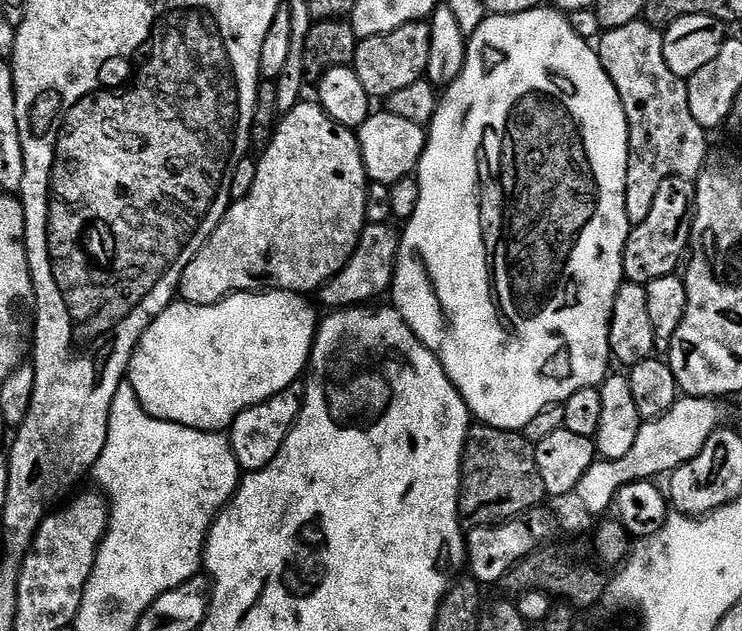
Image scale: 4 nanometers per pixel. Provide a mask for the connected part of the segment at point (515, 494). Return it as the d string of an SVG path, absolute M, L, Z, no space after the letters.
M476 426L469 431L460 481L460 514L465 521L478 525L511 520L543 505L547 496L533 441L501 428Z

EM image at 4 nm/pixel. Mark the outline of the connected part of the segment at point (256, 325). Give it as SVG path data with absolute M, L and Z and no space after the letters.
M241 290L216 304L185 304L174 302L145 330L142 338L136 343L136 348L132 352L132 357L128 363L126 373L127 383L134 386L142 406L151 416L156 416L160 420L169 420L175 424L184 424L188 428L205 428L208 432L219 432L231 429L233 422L250 406L260 404L263 400L268 400L274 394L282 390L293 387L297 383L300 371L307 369L312 355L312 346L316 343L316 333L318 331L318 316L316 312L307 304L305 297L295 290Z

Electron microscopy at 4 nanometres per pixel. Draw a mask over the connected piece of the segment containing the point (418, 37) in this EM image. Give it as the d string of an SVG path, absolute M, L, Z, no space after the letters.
M417 22L398 26L398 30L390 30L386 34L363 37L356 46L354 70L369 97L386 98L410 86L410 82L425 79L429 62L430 27L427 23Z

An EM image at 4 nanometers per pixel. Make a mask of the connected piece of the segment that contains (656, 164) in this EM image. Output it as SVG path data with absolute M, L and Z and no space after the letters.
M630 22L622 26L622 30L614 28L614 34L605 31L601 35L598 51L600 60L608 72L608 77L614 82L614 86L620 90L620 100L624 103L624 113L628 119L628 173L626 174L626 212L629 225L641 224L650 214L650 206L654 206L654 198L658 198L658 186L666 182L671 176L695 177L703 168L705 159L710 151L710 145L706 137L706 130L694 118L690 112L690 98L688 97L688 85L679 76L674 79L662 78L662 84L658 86L662 92L662 98L656 96L652 88L656 84L650 84L648 74L644 74L638 82L638 92L632 92L628 86L628 74L642 74L636 72L640 68L640 58L632 60L626 54L626 30L642 30L642 26L634 26Z

